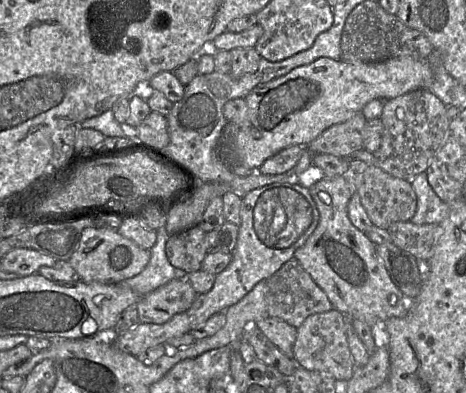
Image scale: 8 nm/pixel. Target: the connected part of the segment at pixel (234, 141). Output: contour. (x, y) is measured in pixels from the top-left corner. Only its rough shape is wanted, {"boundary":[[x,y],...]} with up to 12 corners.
{"boundary":[[321,57],[256,86],[222,137],[258,170],[433,81],[430,61]]}

